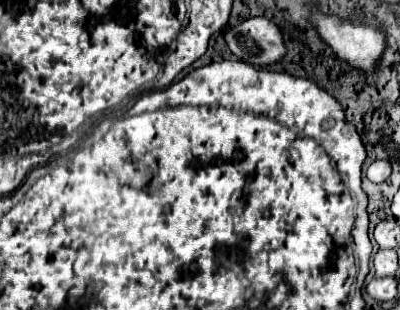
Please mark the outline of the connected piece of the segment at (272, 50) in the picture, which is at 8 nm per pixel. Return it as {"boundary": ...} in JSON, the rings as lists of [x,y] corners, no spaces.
{"boundary":[[[253,17],[227,29],[225,43],[235,57],[251,65],[269,65],[285,55],[279,27],[265,17]]]}

